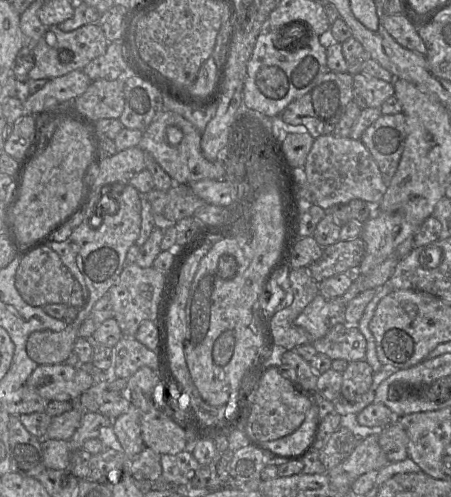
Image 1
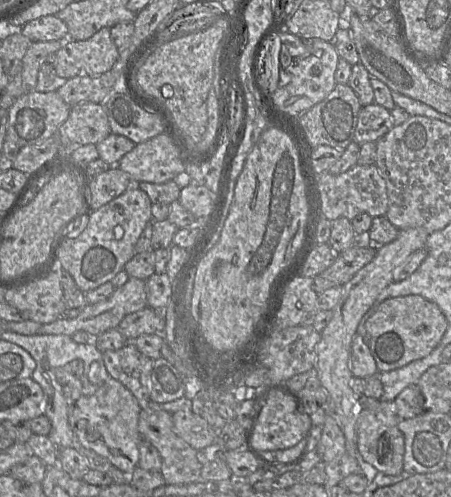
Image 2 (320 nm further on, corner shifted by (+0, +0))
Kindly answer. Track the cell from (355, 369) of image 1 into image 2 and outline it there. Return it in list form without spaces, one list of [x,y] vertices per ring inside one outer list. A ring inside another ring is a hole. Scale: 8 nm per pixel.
[[[366,397],[359,398],[360,413],[356,424],[358,455],[378,472],[395,476],[403,472],[404,438],[398,429],[399,418],[394,401],[386,402]]]

